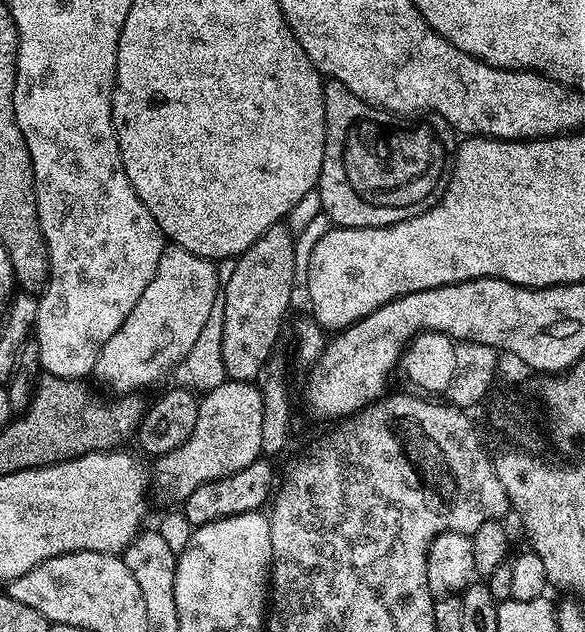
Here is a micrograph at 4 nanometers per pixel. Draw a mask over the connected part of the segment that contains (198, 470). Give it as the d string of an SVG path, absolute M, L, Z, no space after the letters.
M227 380L199 399L198 424L190 440L169 454L155 459L156 470L180 500L188 498L202 484L242 472L262 454L263 396L259 385Z

